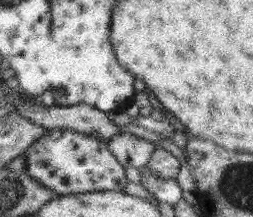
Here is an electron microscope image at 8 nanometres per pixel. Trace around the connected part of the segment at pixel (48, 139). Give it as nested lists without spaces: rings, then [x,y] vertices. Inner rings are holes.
[[[49,130],[37,138],[22,155],[26,159],[26,172],[23,173],[47,187],[57,197],[108,190],[124,192],[128,184],[125,168],[109,151],[108,142],[77,130]]]

